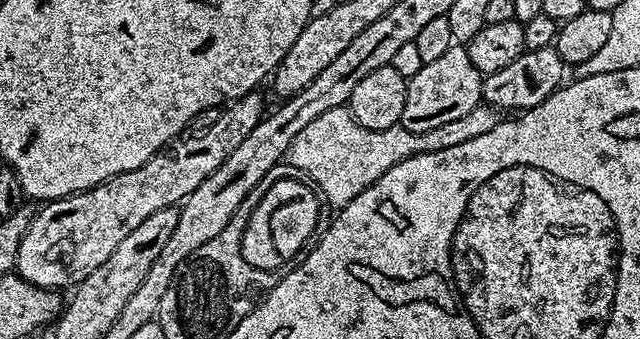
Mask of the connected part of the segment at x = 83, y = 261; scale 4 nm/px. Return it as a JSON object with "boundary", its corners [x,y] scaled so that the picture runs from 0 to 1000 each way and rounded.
{"boundary":[[[397,268],[380,280],[372,298],[361,298],[338,336],[328,369],[320,369],[316,381],[303,378],[300,386],[291,386],[275,407],[269,422],[250,440],[223,493],[211,493],[211,504],[188,510],[178,522],[170,522],[145,558],[134,558],[130,569],[114,569],[108,581],[95,581],[89,593],[80,593],[63,608],[64,617],[50,631],[50,652],[42,670],[41,690],[36,693],[36,711],[30,723],[28,770],[25,808],[34,817],[42,835],[59,841],[64,853],[81,853],[84,858],[102,858],[109,847],[119,847],[125,829],[136,823],[148,788],[156,788],[159,776],[167,776],[167,761],[180,729],[186,729],[186,714],[192,708],[203,681],[211,681],[230,634],[238,634],[241,622],[255,622],[269,617],[278,599],[289,590],[398,386],[408,348],[416,342],[414,298],[406,286],[406,271]]]}

